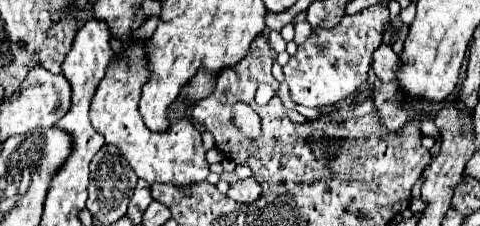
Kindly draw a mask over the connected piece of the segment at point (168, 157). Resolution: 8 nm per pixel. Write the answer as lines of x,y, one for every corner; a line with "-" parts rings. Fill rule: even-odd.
125,39
121,53
113,53
113,61
109,61
109,69
105,71
105,77
101,79
91,101
91,123
105,137
105,143
121,149
121,153
135,169
139,179
145,179
149,183
173,183
179,187
205,181
209,175
209,165
205,161
205,147
201,145
201,131
195,129
191,123
191,109
197,101
213,93
217,77
213,77
213,73
205,73
205,75
197,73
197,77
193,77
193,81
185,85
181,97
177,97
179,101
167,109
169,115
167,131
153,133
143,123
141,113
137,109
141,87
149,79
145,45
147,39
-
201,83
205,83
205,87

